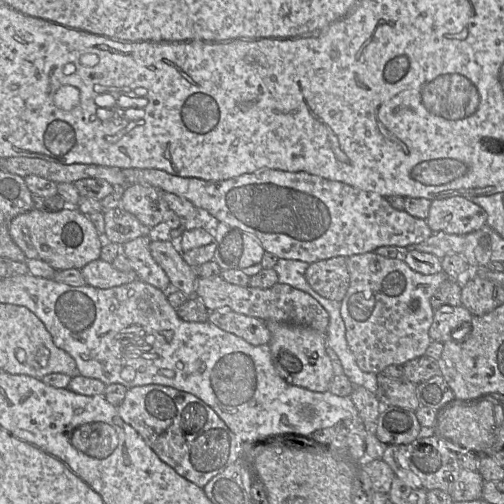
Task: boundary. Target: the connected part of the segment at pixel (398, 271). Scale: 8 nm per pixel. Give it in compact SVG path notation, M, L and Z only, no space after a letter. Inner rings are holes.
M367 252L346 258L350 274L350 286L341 301L341 317L345 324L346 341L357 365L364 372L379 374L390 365L404 365L406 362L425 355L431 343L429 328L434 311L430 300L442 283L450 279L445 272L424 275L412 270L402 257L386 258Z

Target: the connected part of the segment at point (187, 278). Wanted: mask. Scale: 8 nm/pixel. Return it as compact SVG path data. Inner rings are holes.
M152 239L149 244L149 252L167 275L171 290L181 291L186 298L195 296L198 278L194 268L183 260L170 241Z

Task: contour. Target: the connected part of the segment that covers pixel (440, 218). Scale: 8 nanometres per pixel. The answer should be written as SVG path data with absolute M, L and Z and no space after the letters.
M454 196L432 200L426 221L433 233L464 235L482 228L487 217L487 212L471 199Z

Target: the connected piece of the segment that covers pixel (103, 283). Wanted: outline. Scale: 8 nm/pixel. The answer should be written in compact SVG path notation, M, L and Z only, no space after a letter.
M100 259L87 264L81 273L87 285L100 289L118 287L137 279L134 271L121 272Z

